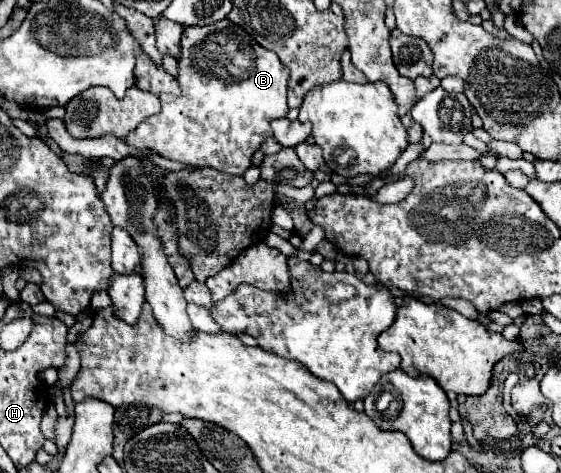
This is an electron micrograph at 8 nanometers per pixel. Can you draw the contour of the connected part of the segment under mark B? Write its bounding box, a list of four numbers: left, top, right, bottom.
[124,19,288,175]

